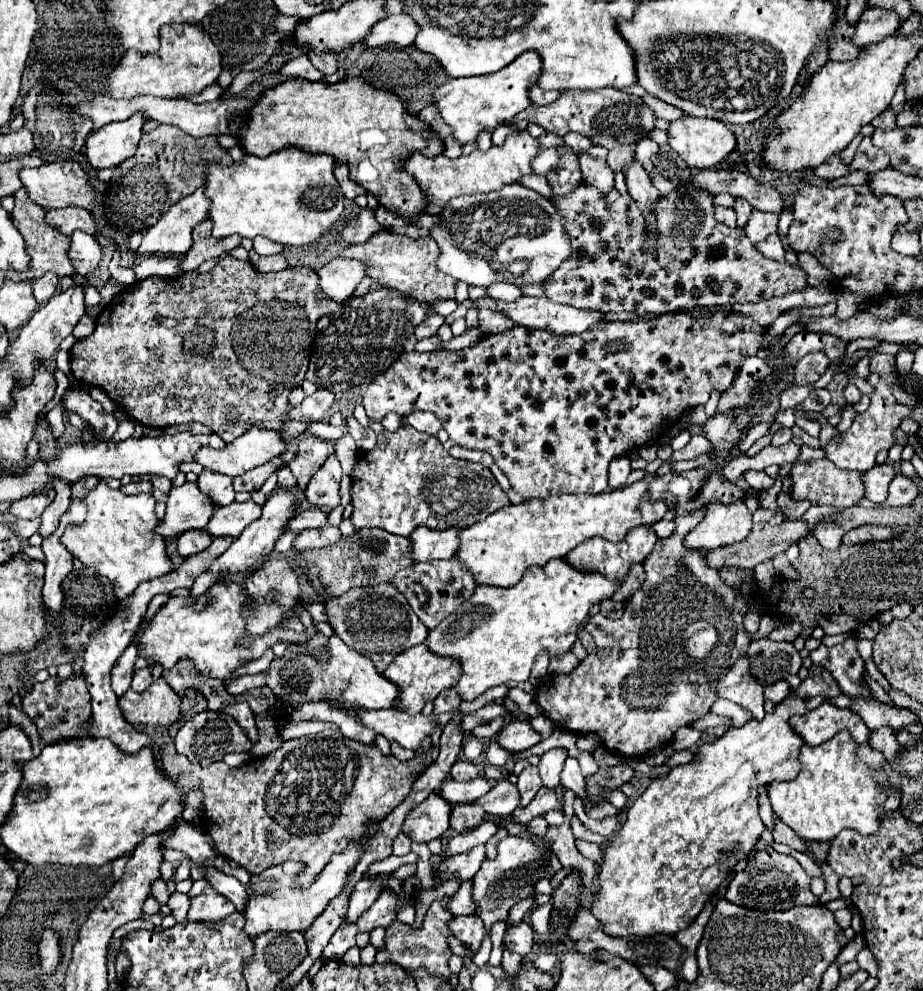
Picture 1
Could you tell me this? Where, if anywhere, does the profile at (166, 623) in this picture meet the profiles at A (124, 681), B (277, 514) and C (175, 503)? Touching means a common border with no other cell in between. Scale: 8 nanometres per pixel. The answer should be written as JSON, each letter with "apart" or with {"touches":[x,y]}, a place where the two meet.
{"A":{"touches":[135,648]},"B":{"touches":[208,599]},"C":"apart"}

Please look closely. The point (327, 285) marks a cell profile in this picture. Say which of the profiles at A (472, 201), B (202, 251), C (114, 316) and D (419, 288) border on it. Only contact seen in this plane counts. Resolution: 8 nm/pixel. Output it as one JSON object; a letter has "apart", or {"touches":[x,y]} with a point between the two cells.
{"A":"apart","B":"apart","C":{"touches":[323,292]},"D":{"touches":[355,259]}}

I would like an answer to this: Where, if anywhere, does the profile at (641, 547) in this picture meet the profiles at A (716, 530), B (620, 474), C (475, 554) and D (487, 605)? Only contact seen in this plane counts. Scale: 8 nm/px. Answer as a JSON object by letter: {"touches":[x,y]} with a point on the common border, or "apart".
{"A":"apart","B":"apart","C":{"touches":[607,539]},"D":{"touches":[590,571]}}

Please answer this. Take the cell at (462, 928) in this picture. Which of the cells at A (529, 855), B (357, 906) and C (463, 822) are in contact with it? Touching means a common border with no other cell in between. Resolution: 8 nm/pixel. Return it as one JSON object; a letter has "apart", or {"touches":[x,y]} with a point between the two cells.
{"A":{"touches":[481,921]},"B":"apart","C":"apart"}

